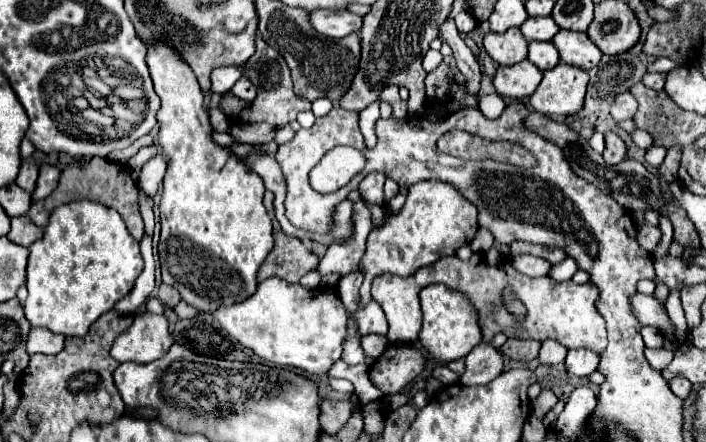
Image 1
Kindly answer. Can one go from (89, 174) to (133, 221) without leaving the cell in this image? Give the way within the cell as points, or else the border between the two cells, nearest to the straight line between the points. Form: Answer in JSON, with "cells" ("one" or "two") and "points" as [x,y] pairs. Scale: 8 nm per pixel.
{"cells":"one","points":[[112,178]]}

